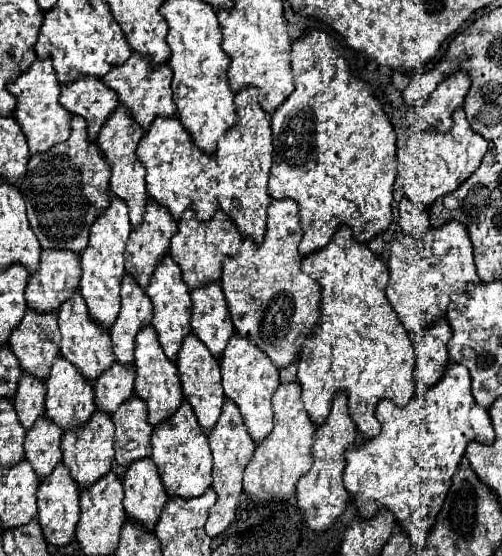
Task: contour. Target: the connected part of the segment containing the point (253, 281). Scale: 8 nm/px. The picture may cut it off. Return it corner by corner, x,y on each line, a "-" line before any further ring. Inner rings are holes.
272,198
268,206
264,242
256,244
246,236
238,254
224,256
222,260
222,290
226,294
236,332
240,336
250,336
250,340
262,352
266,352
278,368
288,366
296,354
300,354
306,336
318,322
320,286
300,270
300,238
302,230
298,218
298,202
292,198
-
256,302
260,302
260,306
256,306

